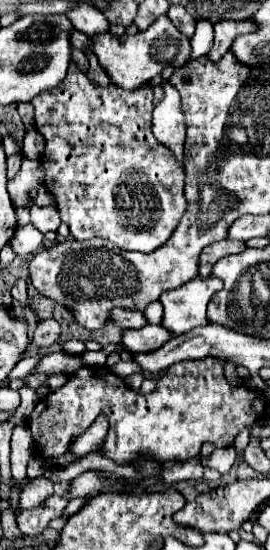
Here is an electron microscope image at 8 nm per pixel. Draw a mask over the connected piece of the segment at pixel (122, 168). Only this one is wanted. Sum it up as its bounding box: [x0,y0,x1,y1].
[32,62,186,252]

